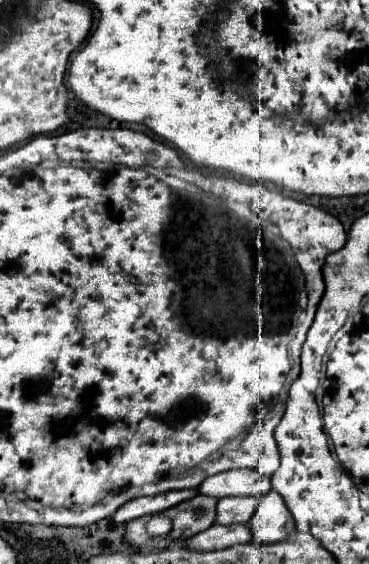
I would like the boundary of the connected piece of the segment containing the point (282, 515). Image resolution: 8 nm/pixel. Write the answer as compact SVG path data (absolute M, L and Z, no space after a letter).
M271 490L259 500L259 508L251 518L253 542L277 542L295 530L293 516L283 498Z

